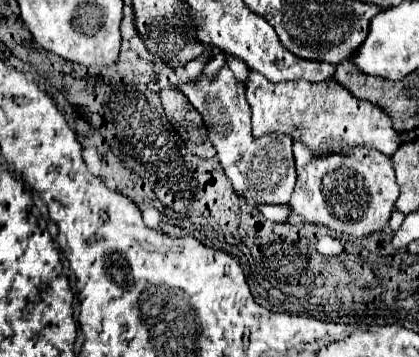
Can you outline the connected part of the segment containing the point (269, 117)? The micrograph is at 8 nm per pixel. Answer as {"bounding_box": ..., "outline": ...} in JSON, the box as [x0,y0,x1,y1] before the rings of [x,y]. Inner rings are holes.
{"bounding_box":[247,72,401,156],"outline":[[[251,72],[247,82],[247,100],[253,110],[253,136],[265,136],[265,134],[283,134],[293,140],[299,140],[305,144],[311,152],[319,152],[323,148],[345,148],[345,146],[367,146],[375,148],[387,156],[391,156],[401,146],[401,134],[393,128],[391,116],[377,104],[369,104],[369,100],[355,98],[347,88],[339,86],[335,78],[323,80],[323,82],[307,82],[307,80],[289,80],[289,82],[269,82],[265,76],[259,76],[257,72]]]}

